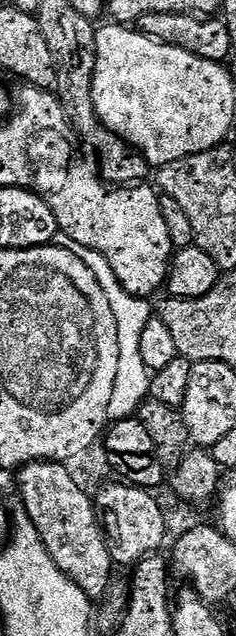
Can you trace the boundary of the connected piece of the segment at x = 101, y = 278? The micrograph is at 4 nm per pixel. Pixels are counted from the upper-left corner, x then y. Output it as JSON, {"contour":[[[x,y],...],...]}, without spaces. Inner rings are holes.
{"contour":[[[69,242],[68,248],[76,259],[80,259],[96,275],[96,283],[104,287],[104,295],[108,295],[108,303],[112,303],[112,315],[116,315],[116,331],[120,339],[120,363],[116,367],[116,384],[112,387],[112,400],[108,402],[107,422],[123,421],[137,414],[143,401],[150,397],[150,378],[148,367],[144,367],[144,358],[140,352],[140,335],[144,327],[148,327],[152,316],[152,305],[145,297],[134,297],[116,279],[116,271],[112,271],[112,263],[100,255],[100,251],[92,251],[88,247],[80,247],[80,243]]]}

